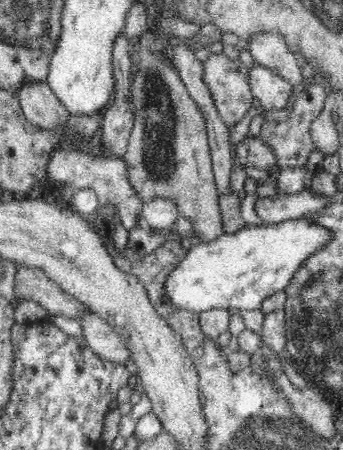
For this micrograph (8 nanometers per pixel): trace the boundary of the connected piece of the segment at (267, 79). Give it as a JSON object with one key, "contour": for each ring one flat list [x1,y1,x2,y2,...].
{"contour":[[253,64,249,70,249,83,256,103,263,107,263,111,254,116,248,126,255,136,259,136,266,115,273,110,285,108,296,87,259,64]]}

